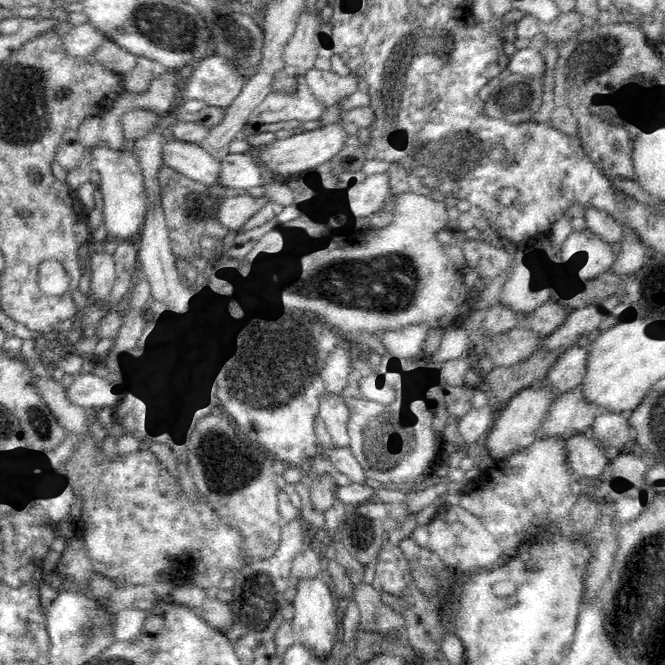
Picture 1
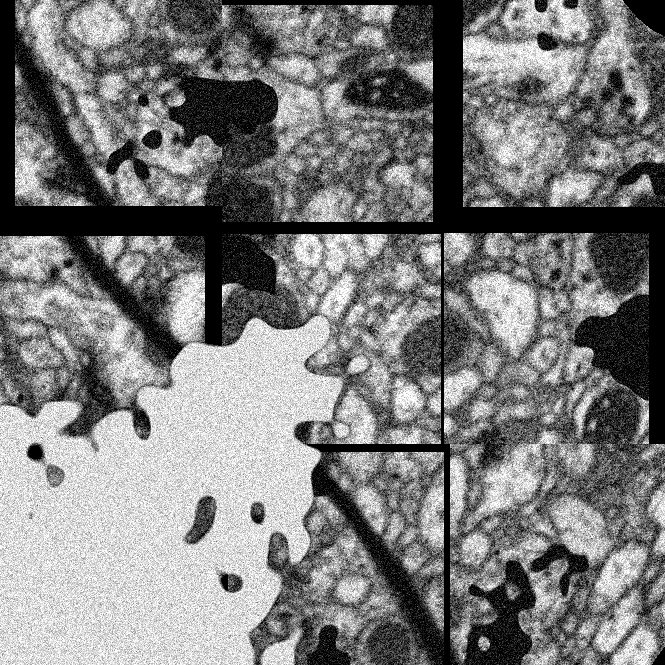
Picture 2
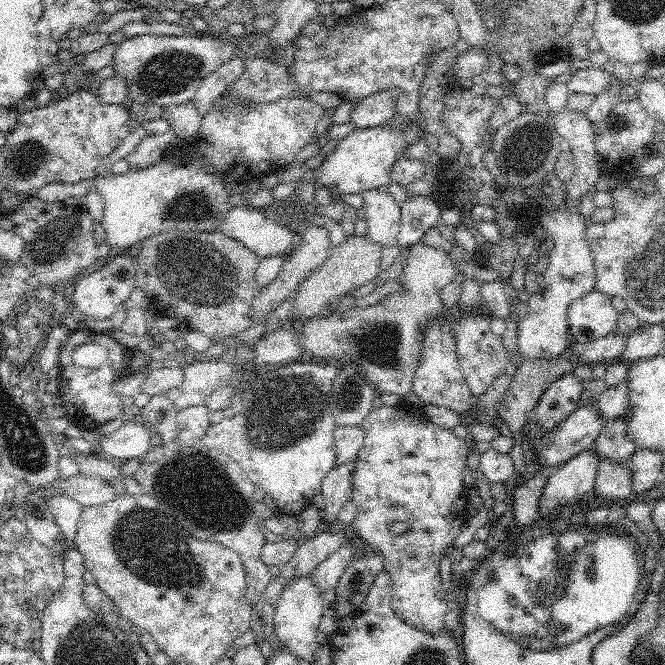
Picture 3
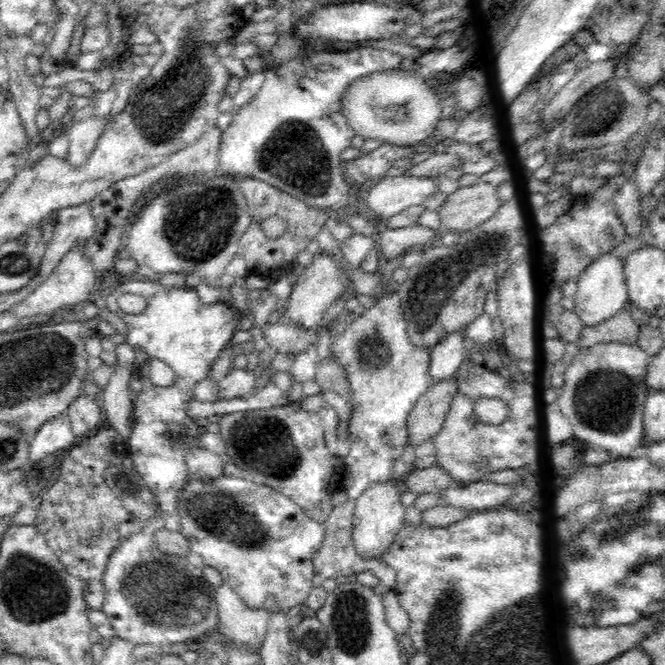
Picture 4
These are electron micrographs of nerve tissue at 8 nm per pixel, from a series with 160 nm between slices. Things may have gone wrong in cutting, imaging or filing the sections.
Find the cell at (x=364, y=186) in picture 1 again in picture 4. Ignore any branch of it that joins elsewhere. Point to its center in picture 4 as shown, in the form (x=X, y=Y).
(x=475, y=129)

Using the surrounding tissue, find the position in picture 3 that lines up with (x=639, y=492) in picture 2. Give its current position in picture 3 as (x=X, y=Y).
(x=215, y=27)

